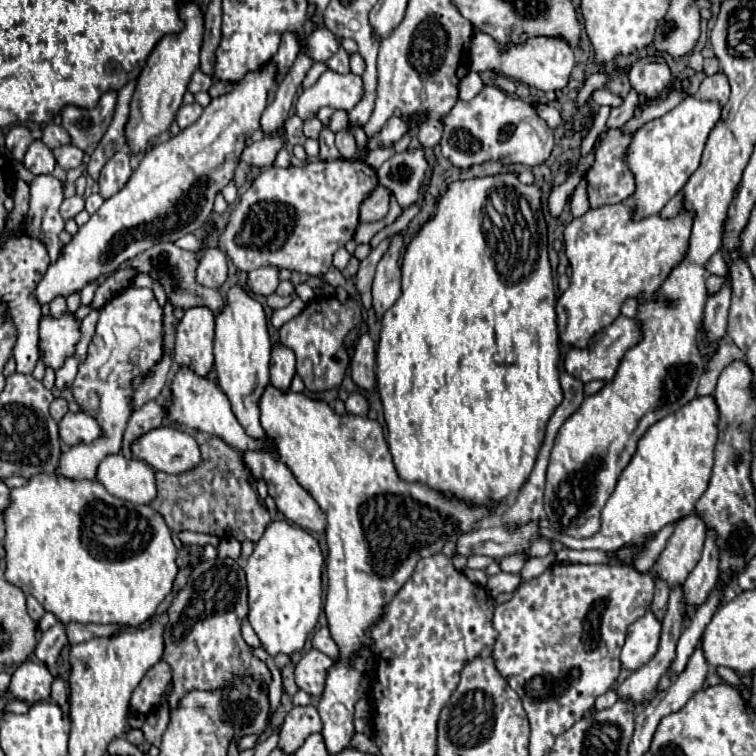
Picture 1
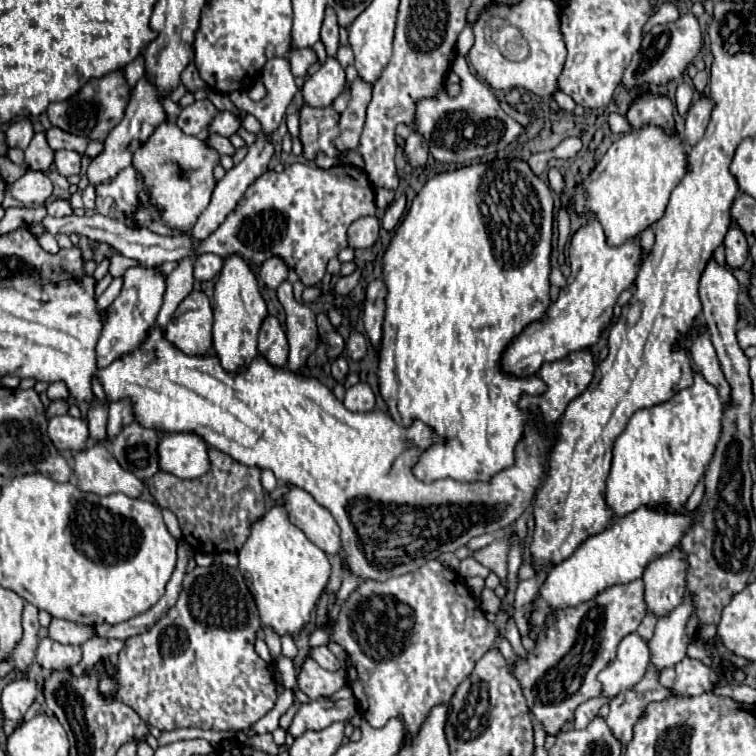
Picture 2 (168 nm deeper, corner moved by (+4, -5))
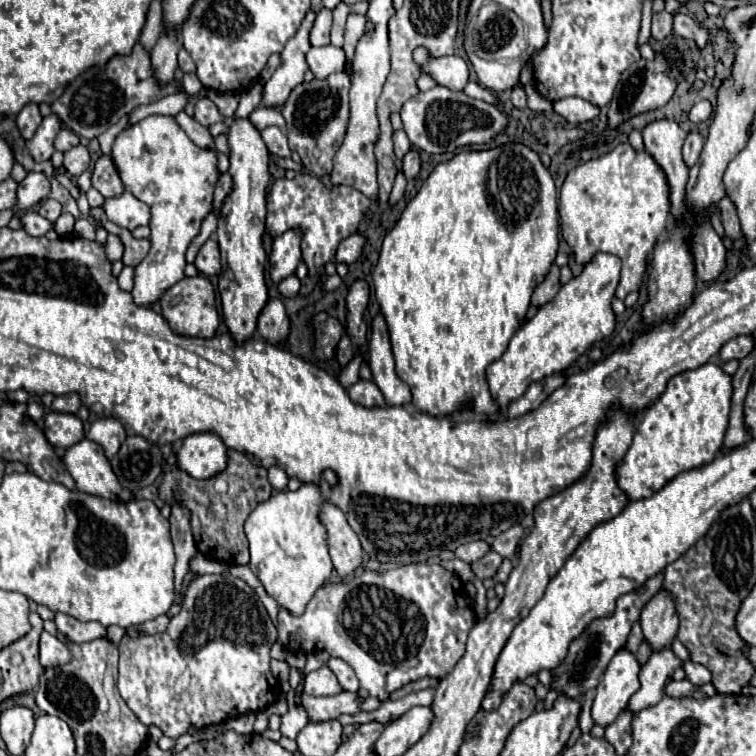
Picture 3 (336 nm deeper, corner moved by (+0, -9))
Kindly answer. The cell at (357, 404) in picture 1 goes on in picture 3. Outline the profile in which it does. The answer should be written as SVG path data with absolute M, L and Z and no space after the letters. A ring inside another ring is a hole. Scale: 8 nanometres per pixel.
M373 380L355 382L353 386L349 386L347 394L355 404L361 404L361 406L367 406L367 408L371 408L371 406L383 408L385 406L385 398L383 398L383 394L379 392L379 388Z

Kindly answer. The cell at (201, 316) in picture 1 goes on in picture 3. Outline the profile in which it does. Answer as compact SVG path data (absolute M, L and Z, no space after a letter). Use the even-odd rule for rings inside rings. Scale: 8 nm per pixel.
M197 274L193 278L185 276L177 284L173 284L169 290L159 300L161 304L161 314L169 322L169 326L183 336L199 336L199 338L211 338L217 332L219 326L219 312L215 304L215 290L213 284L203 276Z

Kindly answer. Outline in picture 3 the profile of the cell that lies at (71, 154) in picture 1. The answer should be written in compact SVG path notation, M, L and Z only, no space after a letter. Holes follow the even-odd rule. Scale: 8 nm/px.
M83 144L71 148L65 152L65 168L71 176L79 176L81 172L85 172L89 168L89 152Z

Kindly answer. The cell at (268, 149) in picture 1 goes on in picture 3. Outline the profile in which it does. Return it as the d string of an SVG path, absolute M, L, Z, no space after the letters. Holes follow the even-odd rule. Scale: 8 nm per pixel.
M179 112L175 116L175 122L185 130L185 134L199 146L199 148L215 148L213 136L209 134L209 130L205 126L201 126L195 118L187 116L185 112Z

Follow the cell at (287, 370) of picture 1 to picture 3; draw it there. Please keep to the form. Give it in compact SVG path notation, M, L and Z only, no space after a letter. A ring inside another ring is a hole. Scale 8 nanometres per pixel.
M269 298L257 318L257 332L271 344L277 344L289 334L289 320L279 298Z

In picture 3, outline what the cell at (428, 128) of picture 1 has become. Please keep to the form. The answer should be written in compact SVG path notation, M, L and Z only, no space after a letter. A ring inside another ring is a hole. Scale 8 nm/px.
M409 150L403 158L403 174L407 180L415 178L419 174L419 154L415 150Z

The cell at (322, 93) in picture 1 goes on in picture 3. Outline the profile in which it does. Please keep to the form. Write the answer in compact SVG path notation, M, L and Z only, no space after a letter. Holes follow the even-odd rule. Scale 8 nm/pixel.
M333 44L311 48L307 52L307 66L317 78L327 78L329 74L345 68L345 52Z

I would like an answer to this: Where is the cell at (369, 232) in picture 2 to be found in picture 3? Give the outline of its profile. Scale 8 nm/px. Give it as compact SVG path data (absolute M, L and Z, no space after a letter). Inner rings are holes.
M351 234L347 240L343 240L335 252L335 262L345 262L351 264L359 258L361 248L365 244L365 238L361 234Z

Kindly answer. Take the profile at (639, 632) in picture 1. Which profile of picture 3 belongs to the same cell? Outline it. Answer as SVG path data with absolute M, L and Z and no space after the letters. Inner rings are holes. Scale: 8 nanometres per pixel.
M621 650L609 662L591 706L593 722L609 726L627 706L629 698L639 690L639 662L627 650Z

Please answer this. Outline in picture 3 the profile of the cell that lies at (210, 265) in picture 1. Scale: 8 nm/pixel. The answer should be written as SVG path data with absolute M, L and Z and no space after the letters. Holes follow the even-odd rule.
M209 238L201 250L197 252L197 258L195 258L195 266L201 274L205 276L213 276L221 270L221 262L219 262L219 246L217 246L217 240Z

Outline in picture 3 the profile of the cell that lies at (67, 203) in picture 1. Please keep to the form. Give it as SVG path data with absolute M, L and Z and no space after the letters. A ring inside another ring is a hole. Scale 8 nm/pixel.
M45 198L45 200L39 202L39 210L37 210L37 212L39 212L43 218L55 222L55 220L59 218L59 214L63 212L63 208L61 208L61 204L59 204L57 200L53 200L53 198Z

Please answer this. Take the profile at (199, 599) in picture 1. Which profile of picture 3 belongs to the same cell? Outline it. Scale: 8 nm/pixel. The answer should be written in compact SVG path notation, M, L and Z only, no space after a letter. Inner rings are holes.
M227 572L193 578L181 604L179 616L167 630L155 636L123 636L119 642L117 688L127 706L145 726L159 726L165 736L177 738L189 724L219 724L245 712L257 712L275 702L279 684L269 670L269 650L277 640L277 628L253 588Z

